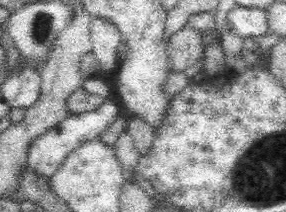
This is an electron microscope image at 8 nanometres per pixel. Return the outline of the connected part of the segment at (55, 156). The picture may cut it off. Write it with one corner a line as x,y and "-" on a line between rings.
104,99
96,110
70,114
56,128
50,128
50,131
46,131
44,134
37,136
36,139
31,140
27,150
28,168
33,169
37,174
51,177
72,150
78,148
78,145
84,144
84,142
98,139
100,134
122,115
126,115
125,108
122,108
116,100
110,99

